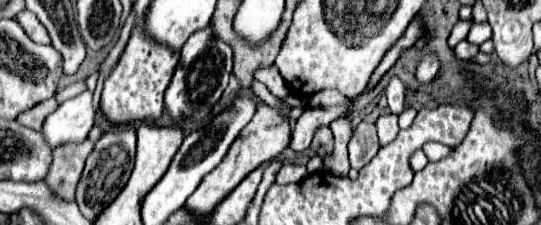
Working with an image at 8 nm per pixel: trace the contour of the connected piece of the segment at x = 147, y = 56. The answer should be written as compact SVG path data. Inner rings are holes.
M144 18L138 22L138 26L132 30L132 36L124 48L124 54L120 56L120 62L114 66L112 74L104 82L100 110L106 116L110 124L128 124L132 120L156 120L162 116L164 110L164 90L170 82L170 76L174 74L174 68L178 64L178 54L172 52L166 46L154 44L144 34Z

